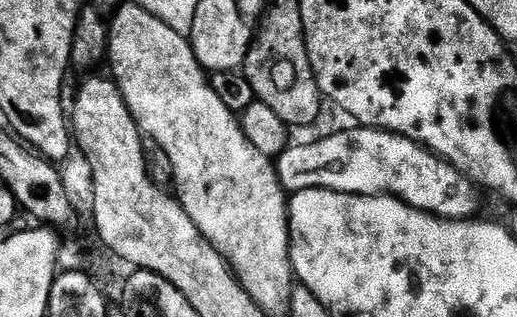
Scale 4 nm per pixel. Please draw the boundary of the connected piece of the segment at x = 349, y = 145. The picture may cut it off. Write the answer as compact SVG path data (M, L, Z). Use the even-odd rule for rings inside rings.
M349 127L346 133L333 133L314 145L293 145L282 148L277 161L277 181L292 195L308 189L326 189L340 193L358 193L364 197L396 197L404 201L412 209L424 213L432 213L435 217L443 217L447 221L463 221L474 216L477 209L478 190L452 165L441 158L416 145L411 139L400 137L398 133L387 133L383 129L367 129Z

